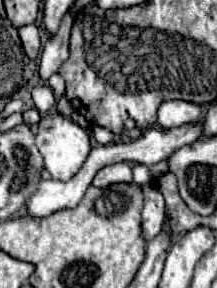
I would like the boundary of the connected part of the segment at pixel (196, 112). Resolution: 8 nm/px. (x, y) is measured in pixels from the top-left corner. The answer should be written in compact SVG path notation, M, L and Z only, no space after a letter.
M165 101L159 107L157 123L161 129L175 129L189 123L197 123L201 115L201 107L187 101Z

